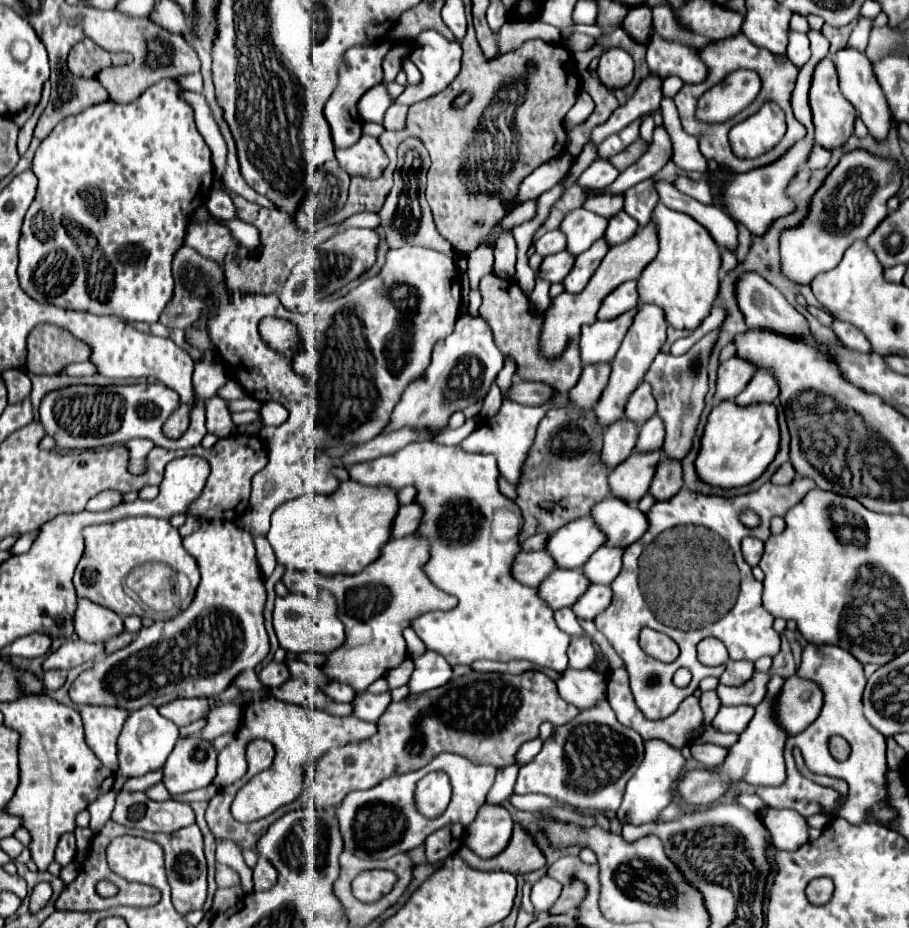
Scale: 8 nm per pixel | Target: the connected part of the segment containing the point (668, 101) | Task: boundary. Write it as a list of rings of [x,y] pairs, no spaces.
[[[663,98],[661,100],[661,114],[663,114],[663,126],[671,138],[671,160],[681,168],[681,170],[697,170],[697,172],[707,172],[707,162],[699,154],[697,148],[698,139],[683,132],[677,108],[673,104],[673,98]]]

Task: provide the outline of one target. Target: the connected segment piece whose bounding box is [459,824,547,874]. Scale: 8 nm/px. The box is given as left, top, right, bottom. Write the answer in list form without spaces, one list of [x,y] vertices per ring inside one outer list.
[[[515,824],[509,846],[499,856],[483,860],[477,854],[473,854],[467,846],[459,848],[459,856],[477,870],[505,870],[505,872],[513,872],[513,874],[533,872],[547,864],[535,838],[529,832],[525,832],[521,824]]]

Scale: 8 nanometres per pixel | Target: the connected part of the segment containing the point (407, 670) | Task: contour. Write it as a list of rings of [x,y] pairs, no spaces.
[[[405,658],[397,668],[389,670],[389,672],[385,674],[385,678],[387,678],[387,682],[389,682],[389,688],[393,690],[393,688],[399,688],[399,686],[407,684],[411,672],[413,672],[413,660],[411,660],[411,658]]]

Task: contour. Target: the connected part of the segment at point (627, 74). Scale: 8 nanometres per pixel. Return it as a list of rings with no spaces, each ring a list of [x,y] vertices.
[[[611,48],[599,58],[597,74],[609,90],[625,88],[633,78],[633,58],[621,48]]]

